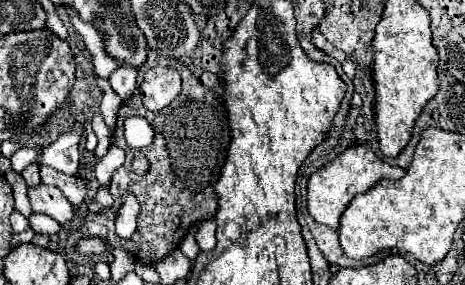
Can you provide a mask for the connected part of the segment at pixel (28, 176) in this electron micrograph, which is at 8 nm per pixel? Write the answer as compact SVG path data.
M32 162L30 166L26 166L22 172L22 178L26 180L26 186L28 188L36 188L42 184L42 178L40 178L40 166L36 162Z

